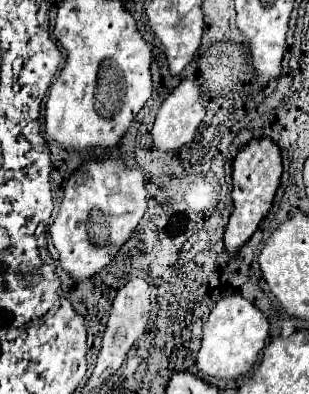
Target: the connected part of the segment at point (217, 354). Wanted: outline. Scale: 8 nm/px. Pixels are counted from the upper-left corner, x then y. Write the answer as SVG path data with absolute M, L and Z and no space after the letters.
M241 294L223 296L211 310L207 322L203 324L203 340L197 354L197 368L203 376L237 378L247 374L255 364L259 350L265 346L269 336L269 322L261 310L257 310Z

